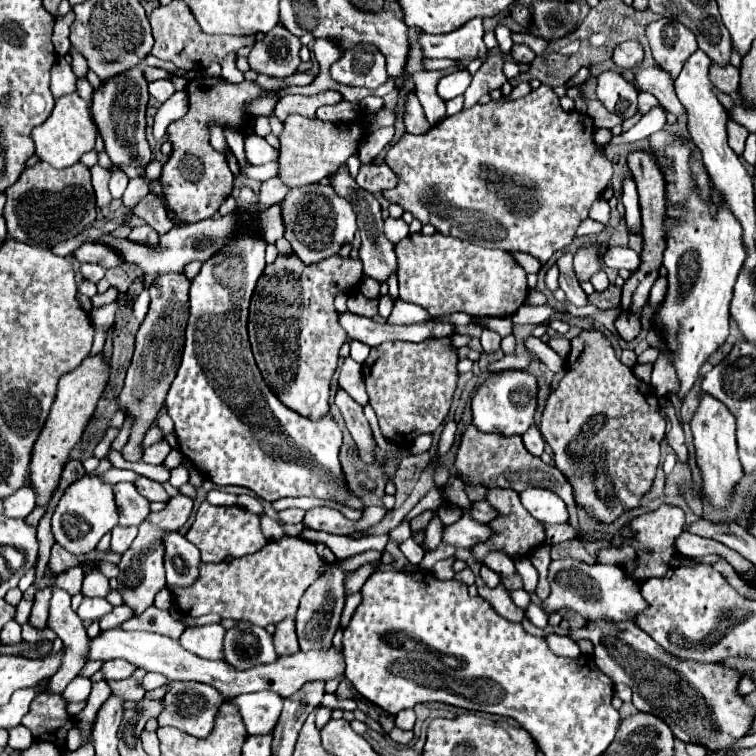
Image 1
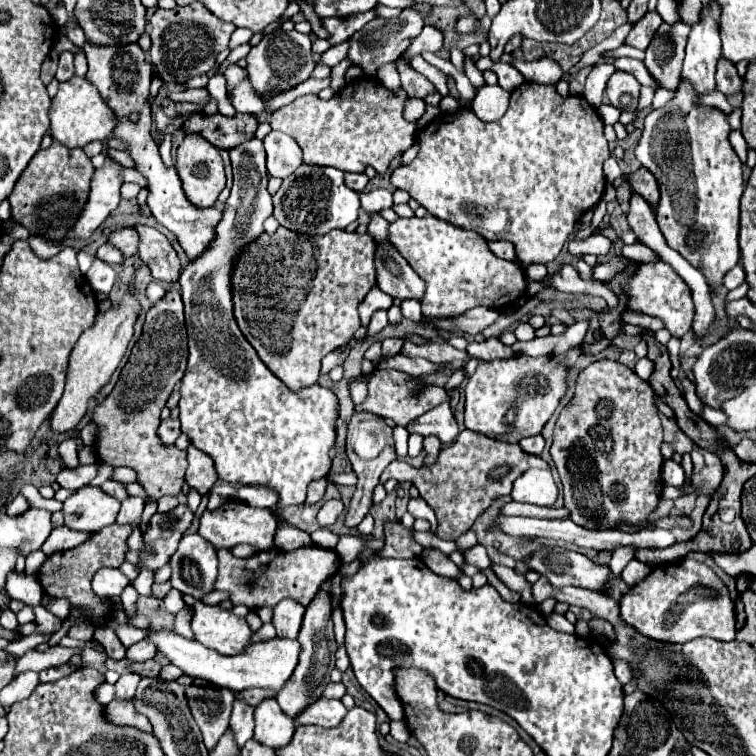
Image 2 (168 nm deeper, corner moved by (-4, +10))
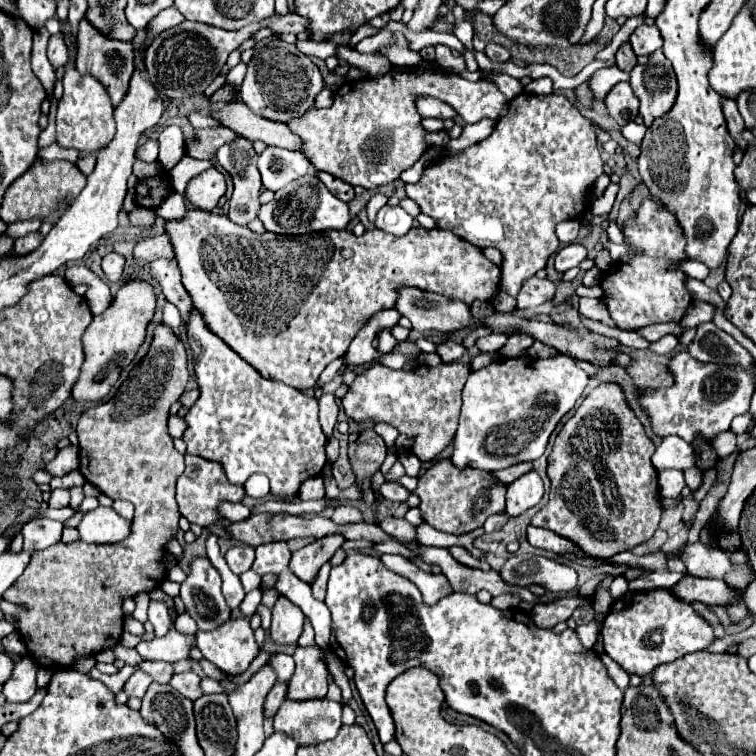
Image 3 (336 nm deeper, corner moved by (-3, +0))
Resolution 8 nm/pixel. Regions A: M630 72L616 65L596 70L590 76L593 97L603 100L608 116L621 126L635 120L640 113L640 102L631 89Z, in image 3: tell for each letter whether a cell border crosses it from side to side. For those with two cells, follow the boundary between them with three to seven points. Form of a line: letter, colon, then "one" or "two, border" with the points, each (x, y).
A: two, border (628, 81), (618, 82), (604, 96), (603, 100)

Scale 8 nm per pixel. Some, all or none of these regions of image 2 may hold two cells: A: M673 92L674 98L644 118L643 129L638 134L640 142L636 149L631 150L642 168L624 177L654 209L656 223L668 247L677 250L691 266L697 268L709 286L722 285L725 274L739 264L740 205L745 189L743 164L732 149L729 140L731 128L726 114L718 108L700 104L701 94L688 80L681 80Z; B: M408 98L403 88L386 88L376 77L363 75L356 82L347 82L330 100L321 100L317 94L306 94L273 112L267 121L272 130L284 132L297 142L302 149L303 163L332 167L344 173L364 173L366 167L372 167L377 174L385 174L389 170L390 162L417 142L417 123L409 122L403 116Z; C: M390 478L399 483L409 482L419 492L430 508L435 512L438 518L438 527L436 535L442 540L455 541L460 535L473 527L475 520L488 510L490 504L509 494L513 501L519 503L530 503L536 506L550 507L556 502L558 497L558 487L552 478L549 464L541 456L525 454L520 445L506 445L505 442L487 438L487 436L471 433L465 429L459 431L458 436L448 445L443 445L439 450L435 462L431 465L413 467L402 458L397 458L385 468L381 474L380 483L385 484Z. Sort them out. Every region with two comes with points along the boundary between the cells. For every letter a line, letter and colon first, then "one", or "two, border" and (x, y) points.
A: two, border (642, 167), (645, 167), (650, 172), (658, 188), (657, 206), (654, 210)
B: one
C: two, border (549, 468), (529, 467), (513, 482), (510, 494)

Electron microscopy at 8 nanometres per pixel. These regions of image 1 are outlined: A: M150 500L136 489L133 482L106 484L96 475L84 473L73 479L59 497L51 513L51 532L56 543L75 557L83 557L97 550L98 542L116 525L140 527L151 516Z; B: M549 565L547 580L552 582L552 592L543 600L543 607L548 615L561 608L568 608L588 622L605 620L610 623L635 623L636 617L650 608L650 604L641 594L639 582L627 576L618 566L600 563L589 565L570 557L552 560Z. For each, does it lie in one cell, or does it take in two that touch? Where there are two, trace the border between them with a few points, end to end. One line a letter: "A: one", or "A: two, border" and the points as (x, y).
A: two, border (113, 486), (113, 497), (118, 512), (119, 524)
B: one

